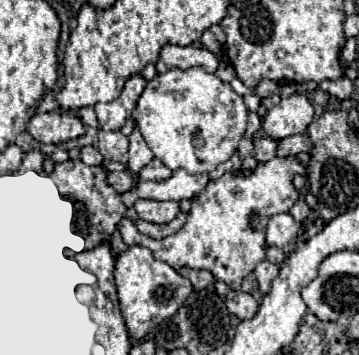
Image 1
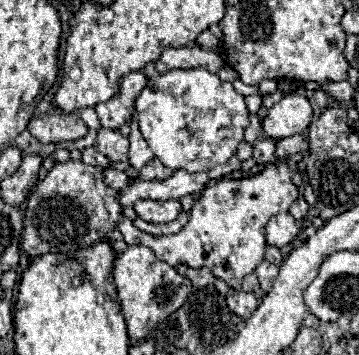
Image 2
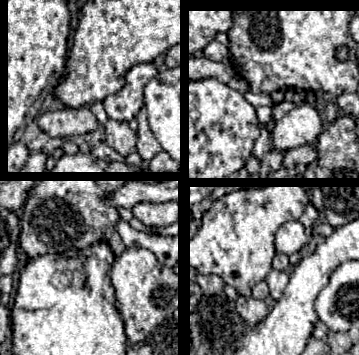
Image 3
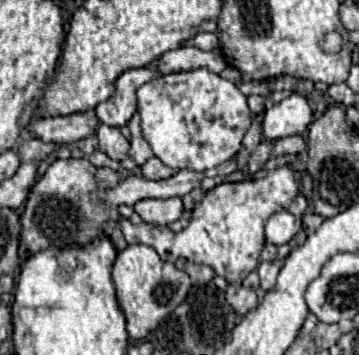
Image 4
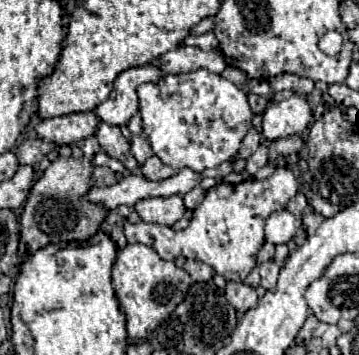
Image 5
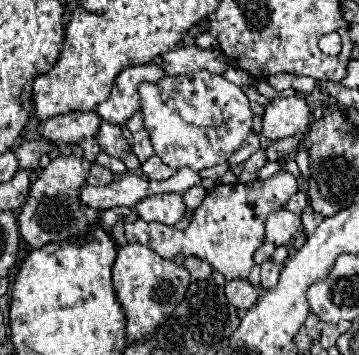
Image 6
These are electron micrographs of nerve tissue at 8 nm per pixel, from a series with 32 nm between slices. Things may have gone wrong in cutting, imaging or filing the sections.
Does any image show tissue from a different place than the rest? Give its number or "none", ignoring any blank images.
none

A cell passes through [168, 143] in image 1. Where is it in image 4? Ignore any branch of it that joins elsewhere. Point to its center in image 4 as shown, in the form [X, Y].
[193, 120]

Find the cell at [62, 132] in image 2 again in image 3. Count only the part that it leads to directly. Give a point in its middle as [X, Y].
[66, 122]

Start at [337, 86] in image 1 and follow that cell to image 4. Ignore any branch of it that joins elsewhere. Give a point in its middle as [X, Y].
[341, 93]

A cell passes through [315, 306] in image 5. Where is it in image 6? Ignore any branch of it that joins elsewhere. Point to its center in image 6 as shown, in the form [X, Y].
[356, 282]

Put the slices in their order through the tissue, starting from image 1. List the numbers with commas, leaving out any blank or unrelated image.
1, 2, 3, 4, 5, 6

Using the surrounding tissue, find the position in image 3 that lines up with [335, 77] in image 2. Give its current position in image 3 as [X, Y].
[344, 88]

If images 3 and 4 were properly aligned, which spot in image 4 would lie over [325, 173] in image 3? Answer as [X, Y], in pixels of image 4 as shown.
[316, 162]

